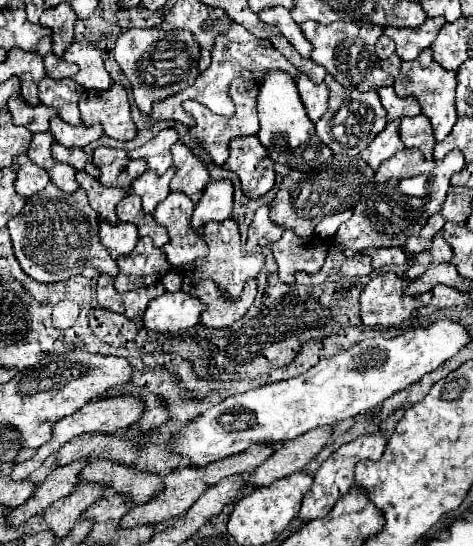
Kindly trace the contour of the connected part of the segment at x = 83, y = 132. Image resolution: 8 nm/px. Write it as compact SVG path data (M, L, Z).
M55 115L51 121L51 133L53 133L55 141L65 145L65 147L87 147L103 135L103 129L101 129L101 125L93 125L93 127L77 125L77 127L73 127Z

